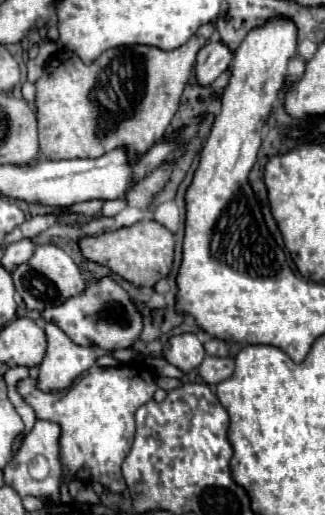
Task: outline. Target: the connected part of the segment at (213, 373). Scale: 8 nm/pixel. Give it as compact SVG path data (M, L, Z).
M205 356L205 360L201 362L199 366L199 376L207 382L207 384L219 384L221 380L229 378L233 374L233 358L225 356L225 358L219 358L219 356Z

